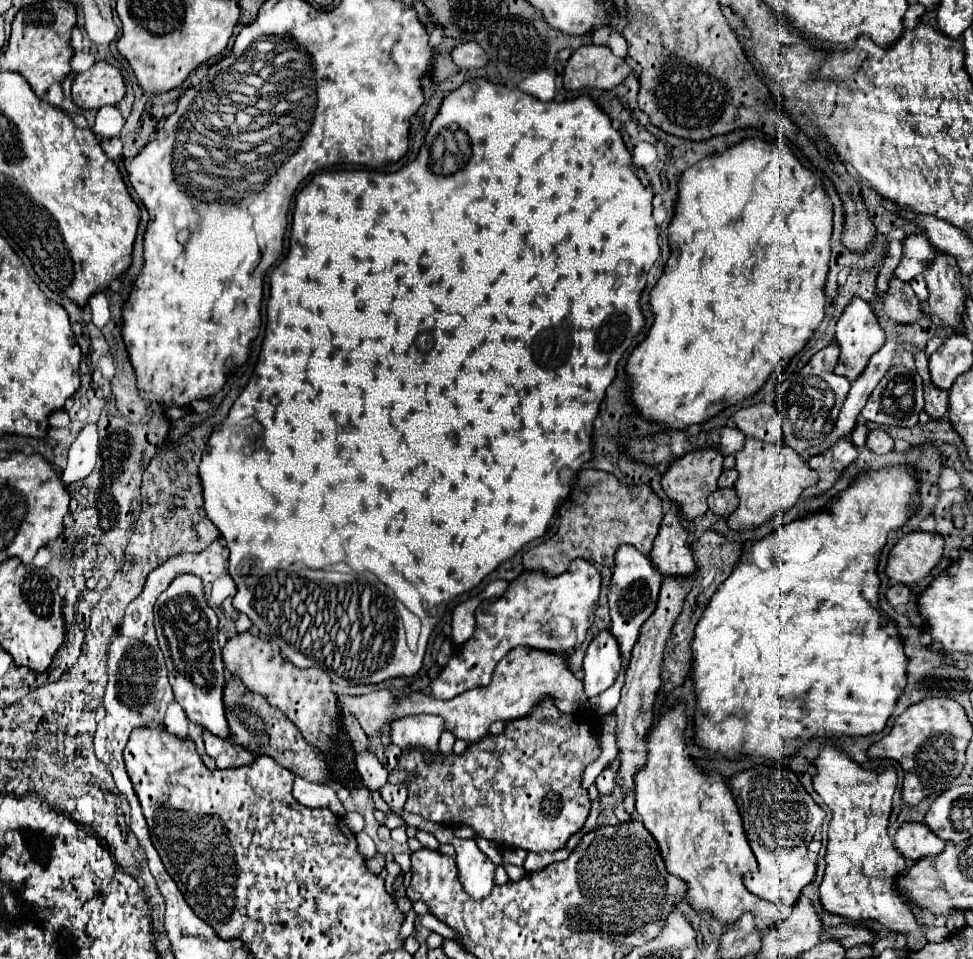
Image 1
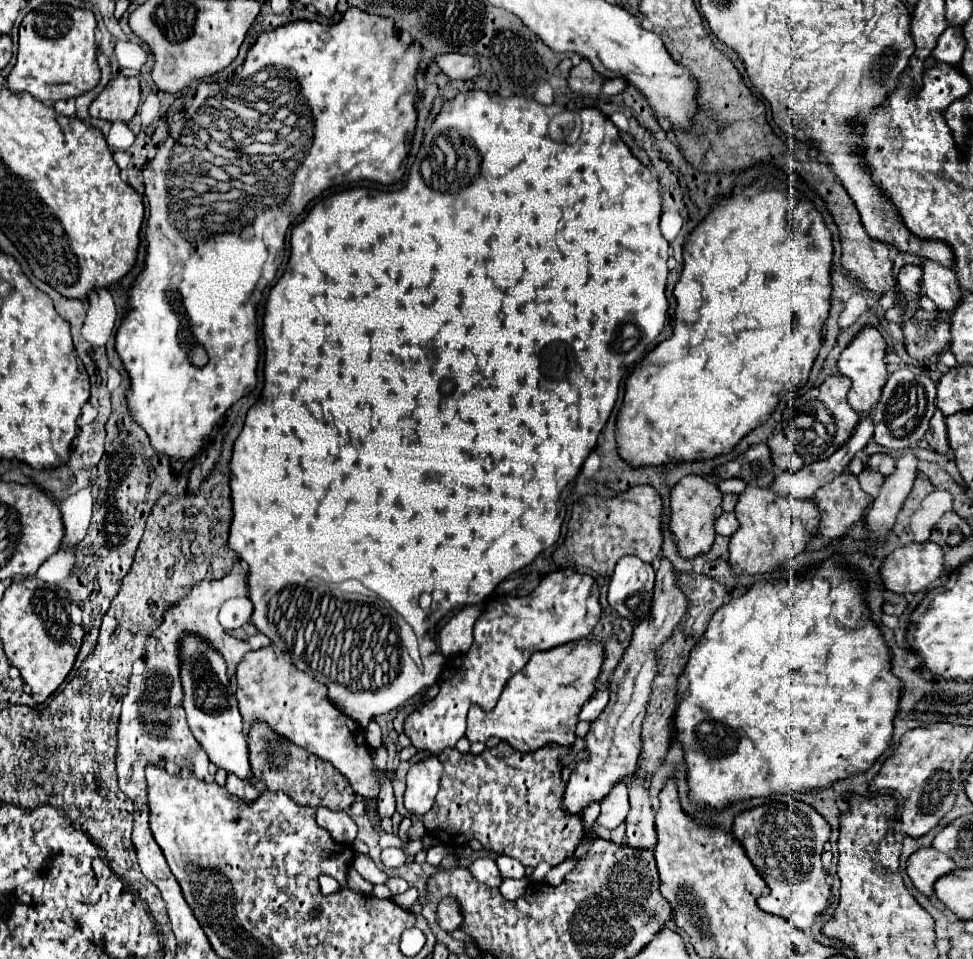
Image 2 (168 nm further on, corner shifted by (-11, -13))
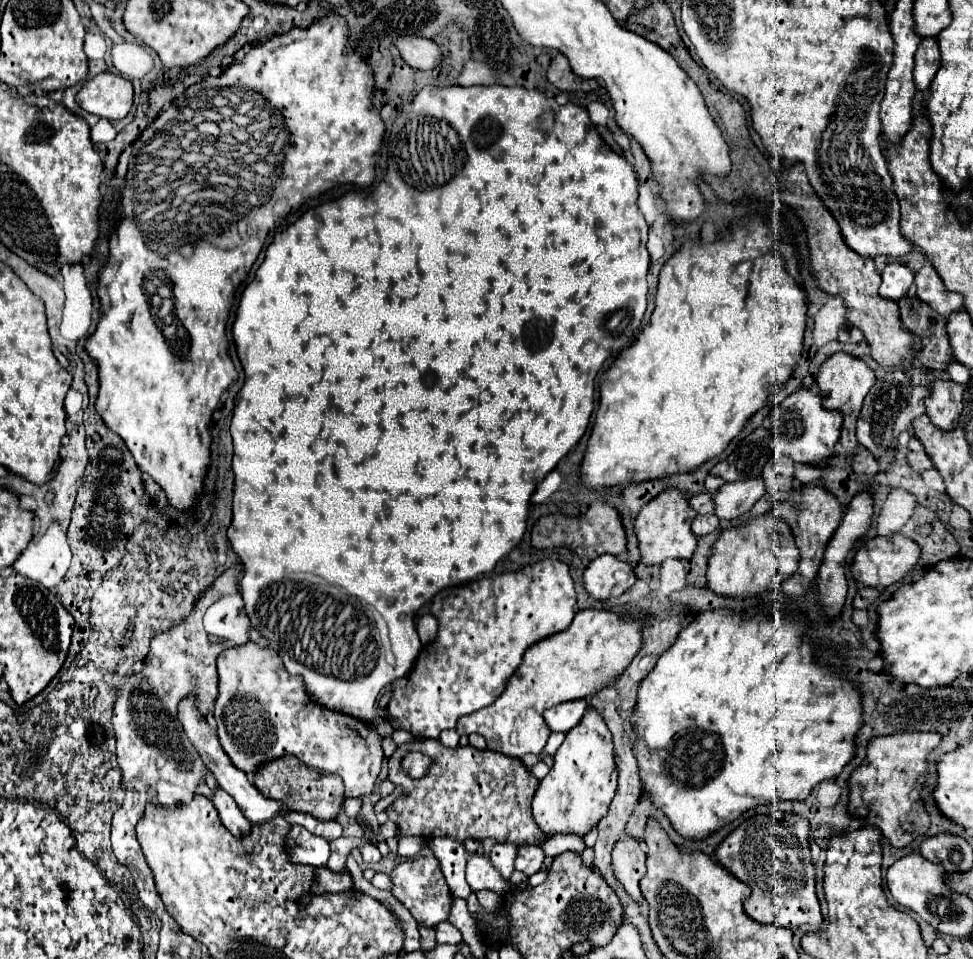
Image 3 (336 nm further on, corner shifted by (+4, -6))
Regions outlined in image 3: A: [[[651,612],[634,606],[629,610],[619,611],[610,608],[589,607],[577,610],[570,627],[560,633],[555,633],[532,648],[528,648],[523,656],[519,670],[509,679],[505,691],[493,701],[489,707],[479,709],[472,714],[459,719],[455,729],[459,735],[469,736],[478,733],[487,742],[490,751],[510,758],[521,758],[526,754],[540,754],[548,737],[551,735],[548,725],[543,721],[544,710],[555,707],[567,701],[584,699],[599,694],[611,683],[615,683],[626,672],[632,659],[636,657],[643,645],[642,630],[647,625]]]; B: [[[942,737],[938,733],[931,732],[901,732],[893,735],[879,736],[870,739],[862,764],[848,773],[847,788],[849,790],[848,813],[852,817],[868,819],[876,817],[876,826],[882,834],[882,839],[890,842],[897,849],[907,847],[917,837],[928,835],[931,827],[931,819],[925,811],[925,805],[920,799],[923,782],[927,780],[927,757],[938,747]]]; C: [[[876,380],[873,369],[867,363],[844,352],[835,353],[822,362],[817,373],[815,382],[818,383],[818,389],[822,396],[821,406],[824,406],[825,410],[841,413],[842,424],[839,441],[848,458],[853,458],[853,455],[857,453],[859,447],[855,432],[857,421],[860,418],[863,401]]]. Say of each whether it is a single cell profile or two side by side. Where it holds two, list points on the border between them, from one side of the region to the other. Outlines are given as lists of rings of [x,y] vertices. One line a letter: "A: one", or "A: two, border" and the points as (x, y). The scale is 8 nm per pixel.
A: one
B: one
C: one

